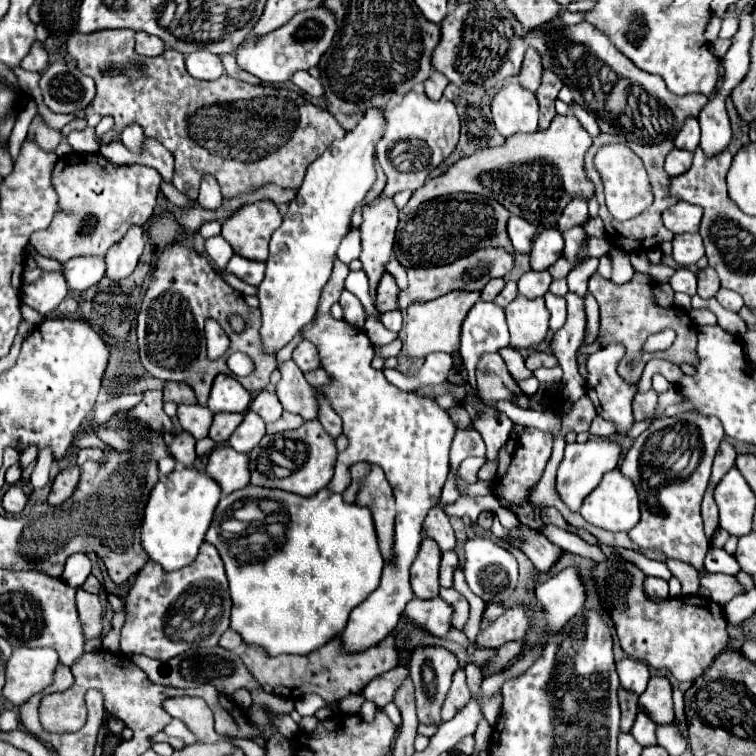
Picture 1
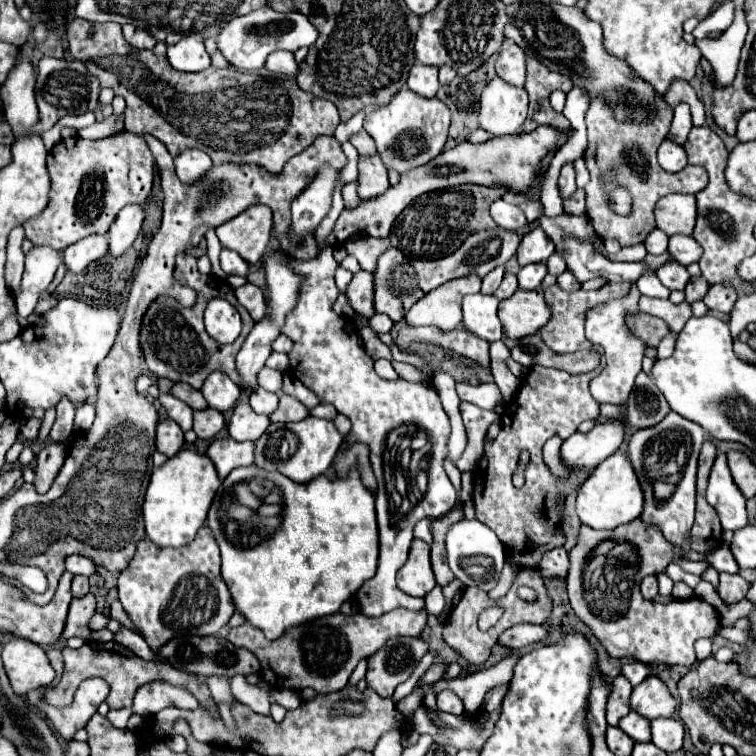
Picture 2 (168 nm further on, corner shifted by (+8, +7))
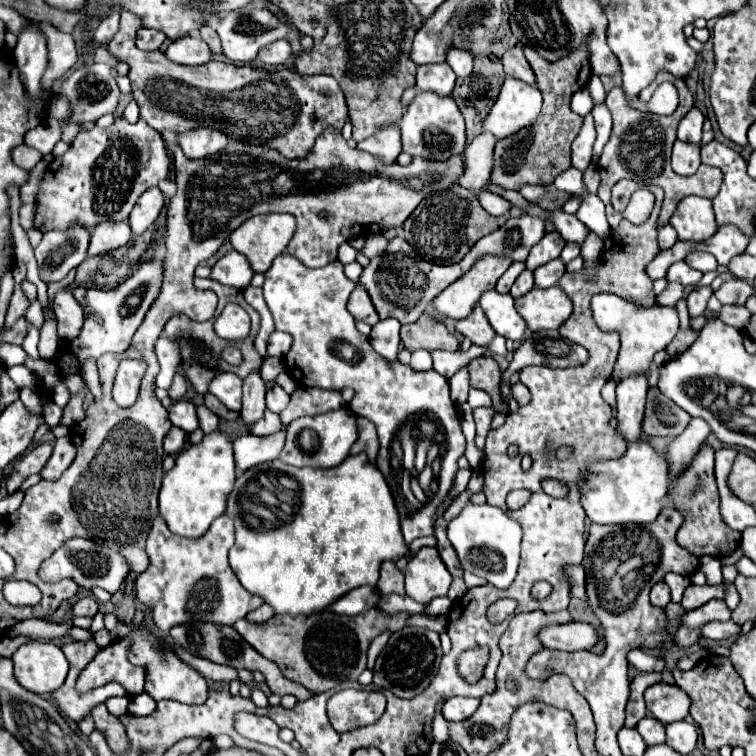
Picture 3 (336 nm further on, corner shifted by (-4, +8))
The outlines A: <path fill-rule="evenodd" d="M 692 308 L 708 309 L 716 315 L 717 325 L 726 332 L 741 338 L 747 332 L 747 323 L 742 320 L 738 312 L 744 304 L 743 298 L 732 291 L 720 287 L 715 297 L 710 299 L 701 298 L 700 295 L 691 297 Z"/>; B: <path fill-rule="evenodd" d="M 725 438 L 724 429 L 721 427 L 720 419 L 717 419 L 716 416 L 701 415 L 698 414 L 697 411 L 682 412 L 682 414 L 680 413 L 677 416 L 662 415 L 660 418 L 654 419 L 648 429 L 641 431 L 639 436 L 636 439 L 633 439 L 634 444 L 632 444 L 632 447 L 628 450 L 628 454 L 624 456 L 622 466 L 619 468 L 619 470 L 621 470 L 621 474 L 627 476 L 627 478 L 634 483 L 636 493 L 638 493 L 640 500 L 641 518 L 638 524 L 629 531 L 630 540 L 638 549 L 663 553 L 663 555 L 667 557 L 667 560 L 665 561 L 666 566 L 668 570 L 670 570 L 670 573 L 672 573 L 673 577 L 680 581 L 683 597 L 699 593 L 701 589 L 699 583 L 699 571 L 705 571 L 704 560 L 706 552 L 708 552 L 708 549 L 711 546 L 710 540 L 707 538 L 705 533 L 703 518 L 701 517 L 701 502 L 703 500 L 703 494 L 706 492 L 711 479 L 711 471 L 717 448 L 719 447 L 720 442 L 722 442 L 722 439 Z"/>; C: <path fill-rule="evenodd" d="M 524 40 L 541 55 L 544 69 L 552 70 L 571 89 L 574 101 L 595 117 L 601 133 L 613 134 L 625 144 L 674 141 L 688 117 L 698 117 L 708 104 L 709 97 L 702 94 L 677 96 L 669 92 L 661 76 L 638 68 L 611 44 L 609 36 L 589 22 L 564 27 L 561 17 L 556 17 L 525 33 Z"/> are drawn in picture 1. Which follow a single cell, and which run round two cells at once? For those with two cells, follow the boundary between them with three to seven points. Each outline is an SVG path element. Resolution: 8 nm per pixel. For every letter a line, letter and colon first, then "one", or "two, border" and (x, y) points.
A: two, border (715, 297), (724, 307), (737, 313)
B: two, border (667, 558), (672, 557), (690, 563), (698, 571)
C: one

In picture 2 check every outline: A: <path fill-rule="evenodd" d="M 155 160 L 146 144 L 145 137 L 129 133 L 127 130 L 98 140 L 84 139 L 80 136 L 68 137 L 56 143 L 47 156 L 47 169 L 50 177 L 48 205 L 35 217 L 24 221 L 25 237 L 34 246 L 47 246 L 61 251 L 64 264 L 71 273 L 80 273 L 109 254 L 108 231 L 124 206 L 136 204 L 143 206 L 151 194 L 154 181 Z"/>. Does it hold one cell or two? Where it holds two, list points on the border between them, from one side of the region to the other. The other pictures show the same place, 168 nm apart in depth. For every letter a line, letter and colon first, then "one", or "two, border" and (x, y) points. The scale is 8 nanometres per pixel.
A: two, border (105, 235), (92, 233), (84, 236), (61, 252)

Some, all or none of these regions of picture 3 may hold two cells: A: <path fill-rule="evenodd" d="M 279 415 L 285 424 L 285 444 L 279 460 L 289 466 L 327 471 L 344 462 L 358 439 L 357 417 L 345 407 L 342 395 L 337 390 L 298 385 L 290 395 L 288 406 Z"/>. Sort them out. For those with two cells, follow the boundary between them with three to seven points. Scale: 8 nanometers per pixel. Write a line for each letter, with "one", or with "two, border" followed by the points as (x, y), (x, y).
A: two, border (344, 407), (315, 415), (303, 415), (285, 425)

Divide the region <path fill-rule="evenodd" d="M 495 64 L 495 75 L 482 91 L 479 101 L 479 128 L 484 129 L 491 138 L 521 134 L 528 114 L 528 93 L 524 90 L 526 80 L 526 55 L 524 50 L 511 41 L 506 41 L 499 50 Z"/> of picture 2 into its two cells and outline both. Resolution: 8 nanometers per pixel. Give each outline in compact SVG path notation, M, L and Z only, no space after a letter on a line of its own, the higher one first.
M506 41L499 50L498 60L495 64L495 76L503 81L523 87L526 80L526 55L524 50L511 41Z
M492 75L479 101L479 128L491 138L521 134L528 114L528 93Z

